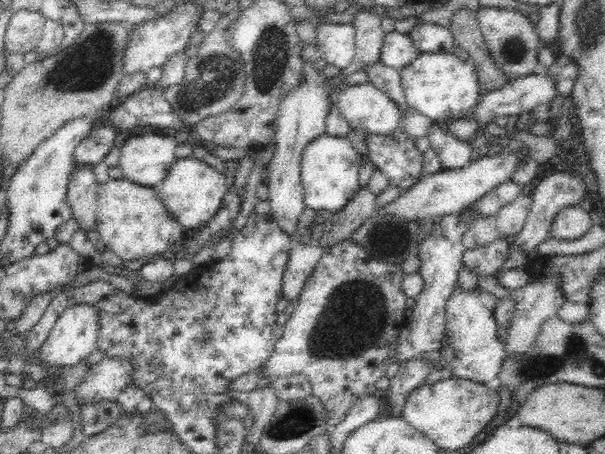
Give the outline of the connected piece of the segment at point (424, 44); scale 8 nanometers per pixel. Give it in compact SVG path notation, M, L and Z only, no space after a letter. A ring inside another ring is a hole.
M416 23L406 36L410 36L419 53L450 53L455 46L452 32L434 23Z

